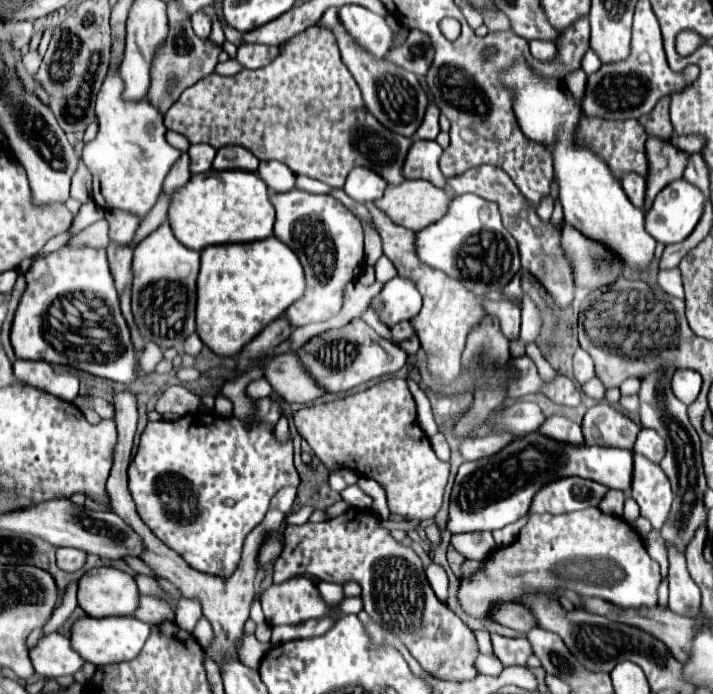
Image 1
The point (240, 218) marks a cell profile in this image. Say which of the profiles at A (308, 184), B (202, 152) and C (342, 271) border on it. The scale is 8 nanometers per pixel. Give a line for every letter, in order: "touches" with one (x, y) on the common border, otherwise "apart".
A: apart
B: touches (201, 172)
C: touches (274, 212)

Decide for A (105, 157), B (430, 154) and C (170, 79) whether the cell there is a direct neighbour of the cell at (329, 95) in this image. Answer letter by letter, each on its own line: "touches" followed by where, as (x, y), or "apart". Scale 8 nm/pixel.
A: touches (164, 121)
B: touches (404, 160)
C: touches (187, 87)

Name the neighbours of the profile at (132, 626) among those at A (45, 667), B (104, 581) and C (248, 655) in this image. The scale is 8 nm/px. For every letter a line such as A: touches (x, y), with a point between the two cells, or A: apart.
A: touches (75, 650)
B: touches (108, 616)
C: apart

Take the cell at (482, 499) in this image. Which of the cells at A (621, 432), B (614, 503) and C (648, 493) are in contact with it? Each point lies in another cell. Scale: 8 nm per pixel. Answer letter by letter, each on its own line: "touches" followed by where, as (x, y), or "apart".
A: touches (608, 446)
B: touches (618, 491)
C: touches (631, 472)

